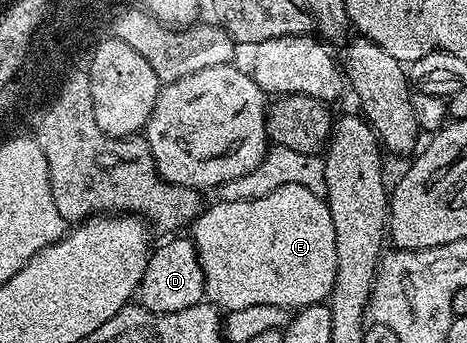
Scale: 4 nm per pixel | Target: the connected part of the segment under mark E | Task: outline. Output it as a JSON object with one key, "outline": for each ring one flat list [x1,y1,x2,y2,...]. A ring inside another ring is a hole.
{"outline":[[283,185,267,197,255,197,254,199,244,199,243,201,227,201,222,203,214,201,213,204,206,206,202,210,201,216,193,220,191,224,191,238,193,244,197,246,197,256,203,269,205,278,205,299,224,309,226,312,235,309,247,309,251,305,263,305,264,307,283,307,286,309,300,309,309,307,312,303,325,303,329,294,333,292,335,285,335,273,337,272,337,254,335,253,335,225,331,225,331,213,329,204,325,202,322,196,311,193,303,185]]}

